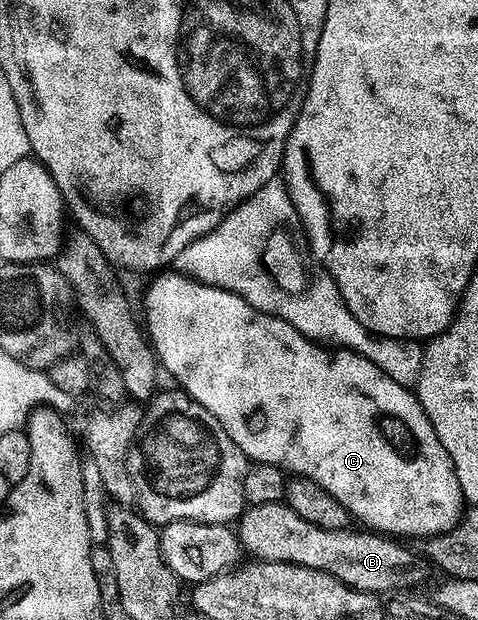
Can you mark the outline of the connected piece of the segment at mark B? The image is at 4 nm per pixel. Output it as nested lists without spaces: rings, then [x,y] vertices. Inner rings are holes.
[[[282,502],[279,504],[251,504],[251,505],[248,505],[248,507],[246,507],[245,511],[241,513],[241,515],[239,517],[239,523],[236,525],[235,531],[236,531],[238,537],[241,541],[242,549],[244,549],[244,551],[246,553],[248,553],[248,555],[250,552],[250,554],[253,555],[250,557],[256,558],[258,561],[266,560],[267,562],[283,562],[284,564],[298,564],[299,566],[307,566],[311,570],[323,570],[327,574],[331,574],[333,577],[335,577],[339,582],[343,582],[346,586],[348,586],[348,588],[354,588],[355,590],[359,590],[360,592],[376,592],[378,594],[386,594],[385,592],[390,591],[389,593],[392,593],[394,590],[397,590],[397,589],[392,590],[392,588],[397,588],[400,586],[400,584],[411,583],[413,580],[413,575],[415,575],[417,572],[417,560],[416,560],[416,558],[413,557],[412,554],[409,553],[407,549],[405,549],[401,545],[399,545],[402,543],[399,543],[396,539],[390,538],[388,535],[385,535],[385,534],[378,534],[377,532],[375,532],[373,530],[360,530],[361,532],[353,532],[354,529],[352,527],[347,527],[347,528],[343,528],[343,529],[321,529],[319,526],[312,525],[311,522],[307,522],[306,519],[301,518],[299,516],[299,514],[297,514],[295,512],[295,510],[293,510],[291,507],[289,507],[288,503],[285,503],[285,502]]]

